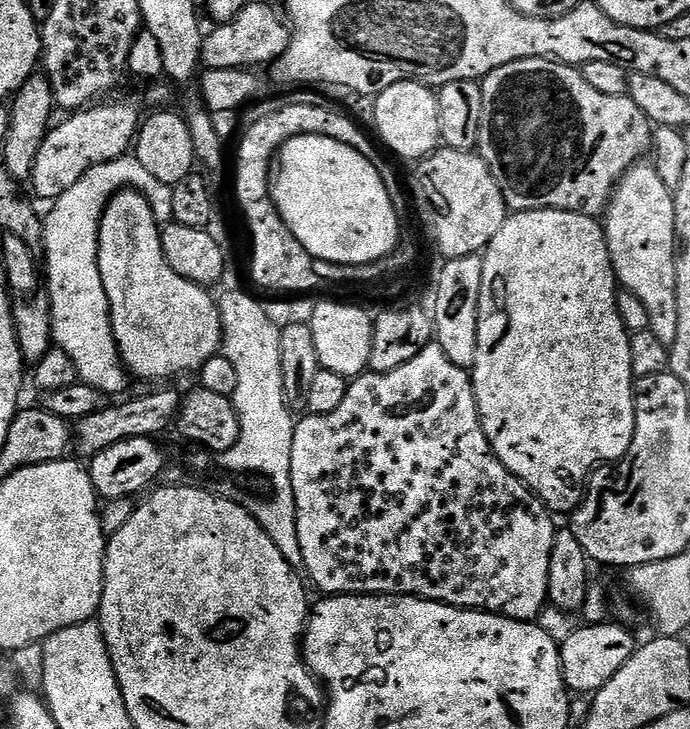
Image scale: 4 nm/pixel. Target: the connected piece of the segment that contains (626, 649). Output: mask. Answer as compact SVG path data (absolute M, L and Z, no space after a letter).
M585 623L584 628L573 627L572 633L560 644L560 661L562 662L562 674L564 675L564 687L569 693L588 692L594 694L609 676L618 674L626 662L636 653L638 640L632 637L632 632L623 623L608 624Z

